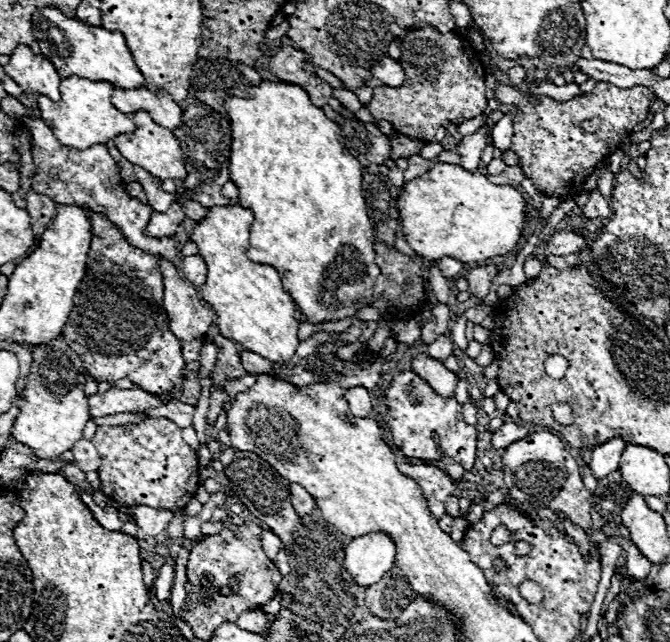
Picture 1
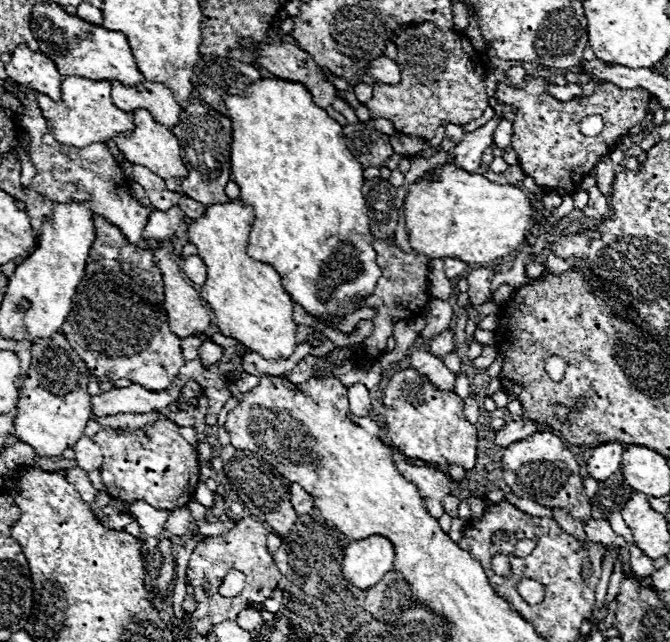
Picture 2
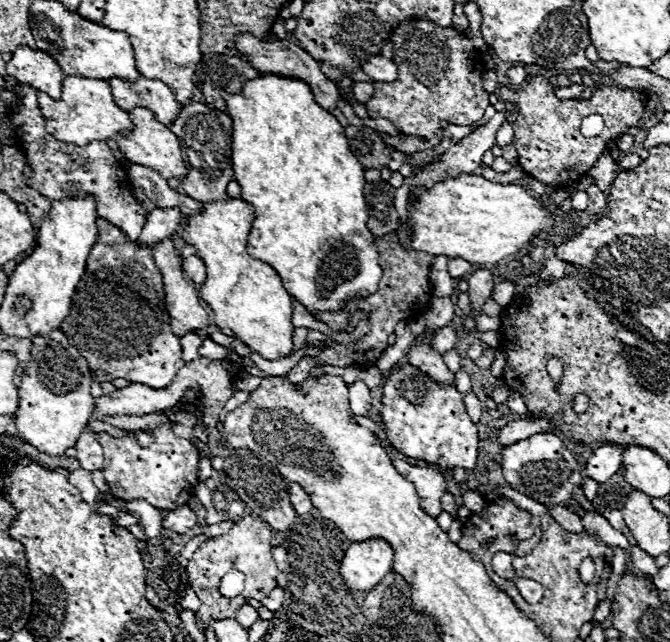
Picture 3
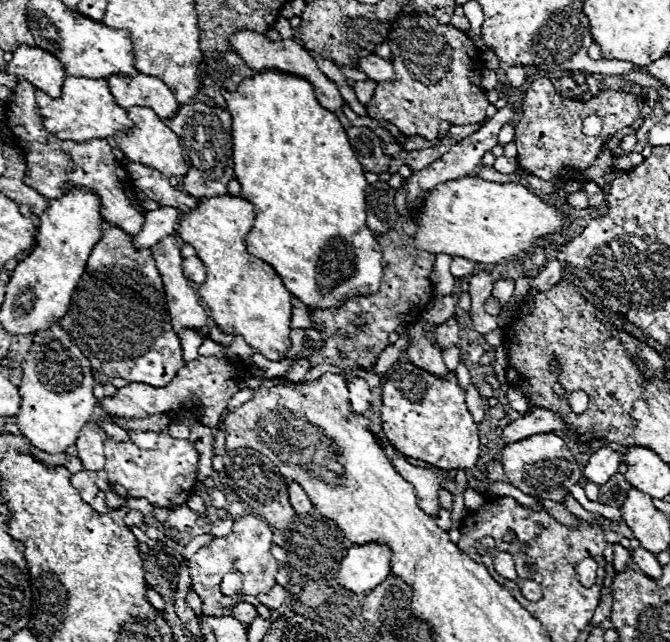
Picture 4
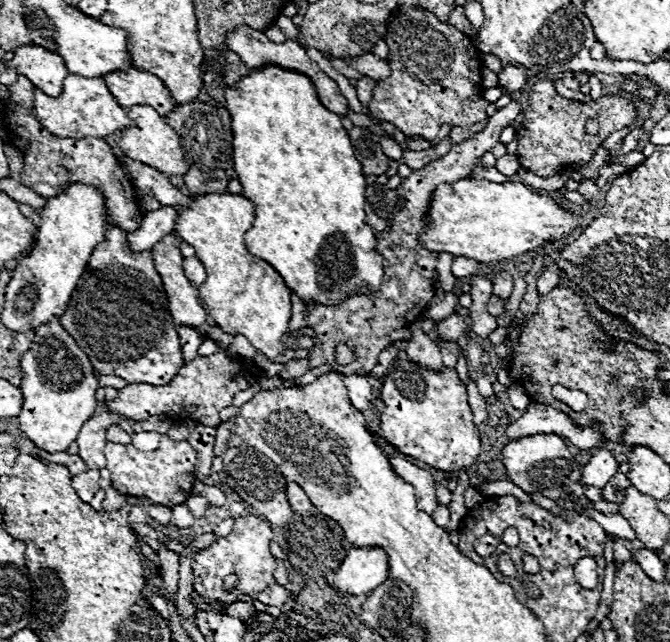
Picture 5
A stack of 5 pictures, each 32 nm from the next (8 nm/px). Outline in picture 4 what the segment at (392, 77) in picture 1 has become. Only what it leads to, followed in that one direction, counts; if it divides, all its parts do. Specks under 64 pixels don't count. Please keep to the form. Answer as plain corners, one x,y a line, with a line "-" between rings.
366,56
362,60
358,60
356,68
360,72
364,72
368,78
376,80
376,82
384,82
384,80
390,80
394,76
394,68
392,68
392,62
390,60
384,60
380,56

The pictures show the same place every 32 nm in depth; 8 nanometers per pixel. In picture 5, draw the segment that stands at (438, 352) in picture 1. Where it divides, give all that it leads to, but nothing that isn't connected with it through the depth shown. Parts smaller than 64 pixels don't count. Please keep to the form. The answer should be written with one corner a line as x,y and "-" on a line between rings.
454,312
448,318
444,318
444,320
438,322
438,336
442,340
458,342
466,334
466,330
468,330
468,324
464,322
464,316
458,314
458,312

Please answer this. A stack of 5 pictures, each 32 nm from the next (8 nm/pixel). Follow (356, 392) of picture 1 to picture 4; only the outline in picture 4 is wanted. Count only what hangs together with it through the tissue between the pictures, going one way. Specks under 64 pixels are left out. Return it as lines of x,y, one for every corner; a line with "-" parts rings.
350,378
346,380
348,392
350,392
350,404
354,408
354,412
364,414
366,410
370,410
370,400
372,400
372,390
368,386
368,382
364,378

